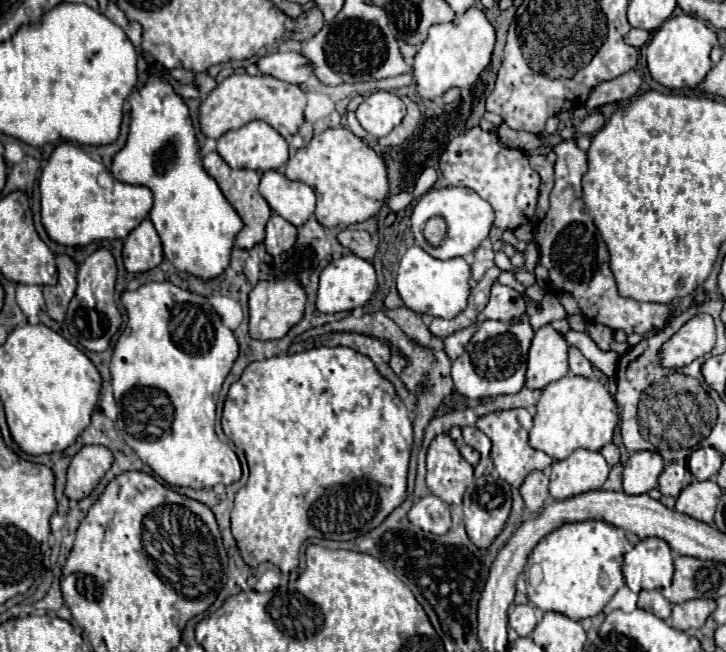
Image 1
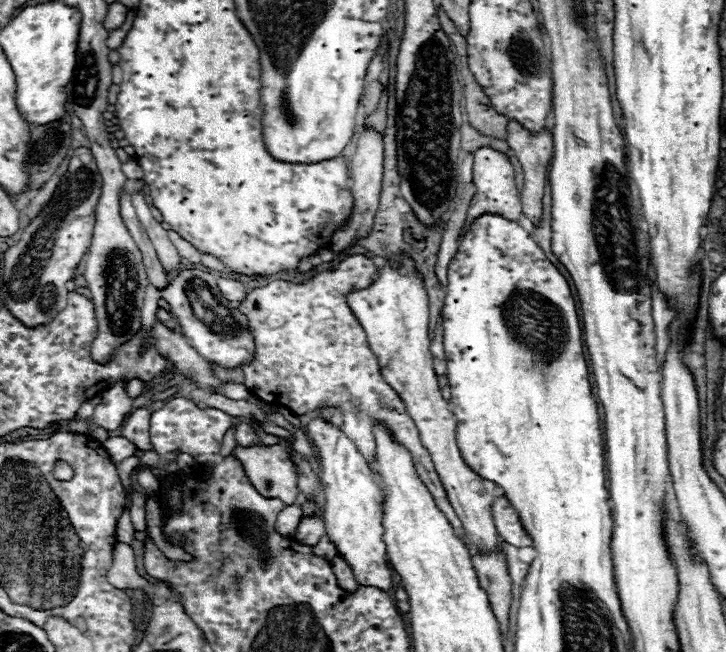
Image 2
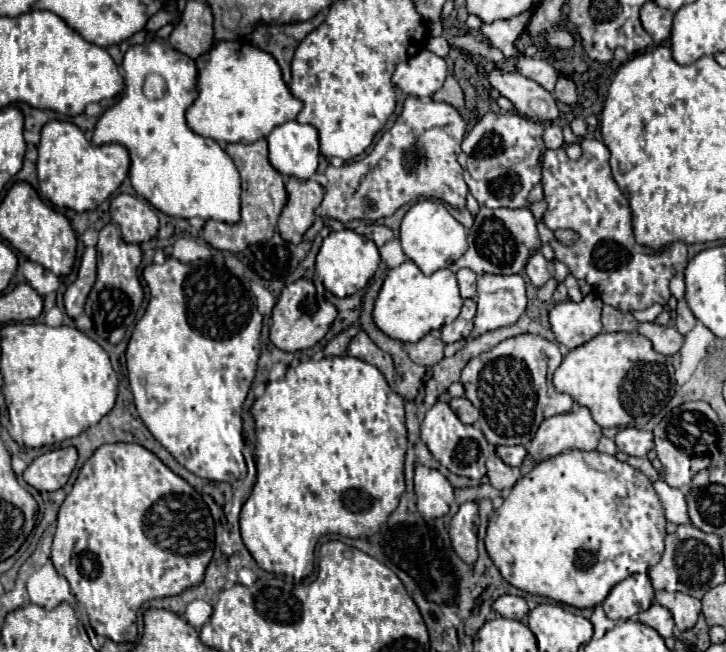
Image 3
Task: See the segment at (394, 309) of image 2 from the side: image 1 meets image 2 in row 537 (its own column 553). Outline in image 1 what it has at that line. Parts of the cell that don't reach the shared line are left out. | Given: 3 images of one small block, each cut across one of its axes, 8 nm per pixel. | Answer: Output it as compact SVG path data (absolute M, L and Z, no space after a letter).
M578 448L568 458L556 460L550 474L550 494L554 500L564 500L578 492L602 488L610 466L600 452Z

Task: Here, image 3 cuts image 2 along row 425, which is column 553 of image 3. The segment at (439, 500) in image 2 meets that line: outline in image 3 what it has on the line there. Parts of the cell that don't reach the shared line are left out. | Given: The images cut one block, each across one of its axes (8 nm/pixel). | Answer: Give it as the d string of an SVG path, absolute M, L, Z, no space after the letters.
M520 334L500 342L466 364L460 382L466 388L466 398L486 420L486 426L480 426L480 430L488 442L496 446L526 446L544 418L572 410L574 400L564 392L556 392L552 386L552 374L560 366L560 360L562 354L554 342L538 334Z

